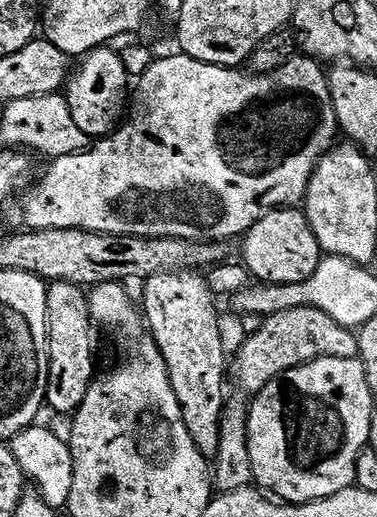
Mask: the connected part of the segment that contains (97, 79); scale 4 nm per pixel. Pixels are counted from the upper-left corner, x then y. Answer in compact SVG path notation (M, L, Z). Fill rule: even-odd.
M96 48L83 59L80 71L73 73L66 82L66 97L78 128L88 134L89 139L99 140L117 129L116 113L126 102L130 90L130 75L124 66L123 57L108 48ZM128 90L128 91L127 91ZM124 93L125 98L124 98ZM124 102L124 103L123 103Z

